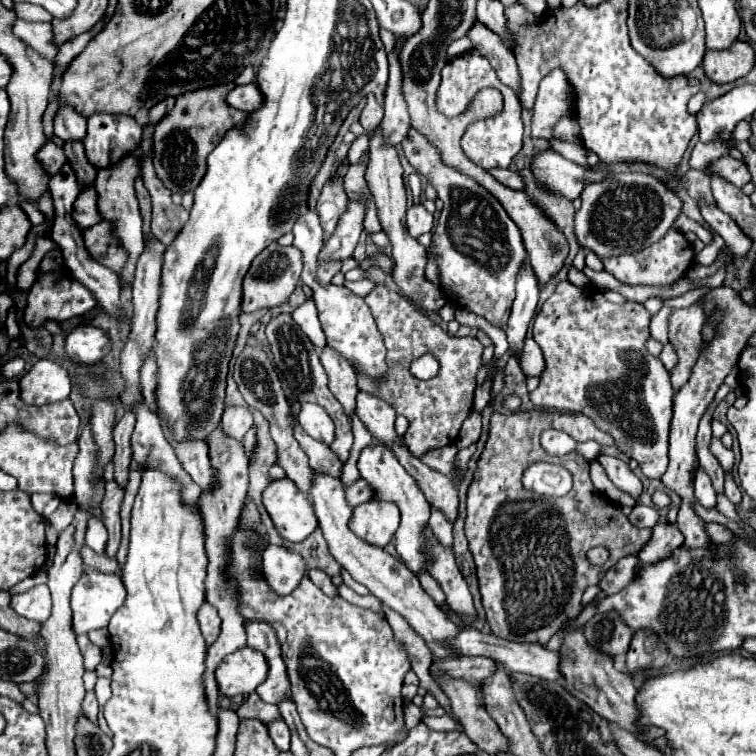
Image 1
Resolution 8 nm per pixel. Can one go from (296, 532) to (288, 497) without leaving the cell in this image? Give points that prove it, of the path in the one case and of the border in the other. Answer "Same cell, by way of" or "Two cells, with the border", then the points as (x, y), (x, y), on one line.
Same cell, by way of (287, 514)

